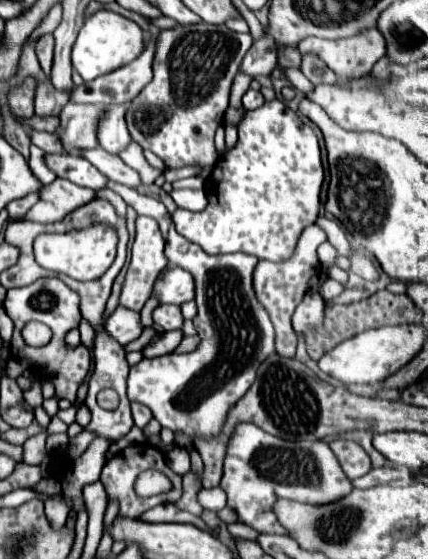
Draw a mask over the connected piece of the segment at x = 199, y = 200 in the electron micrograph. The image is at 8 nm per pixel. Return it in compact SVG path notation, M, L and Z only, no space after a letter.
M174 190L170 196L180 208L186 208L186 210L206 208L206 194L202 190Z

